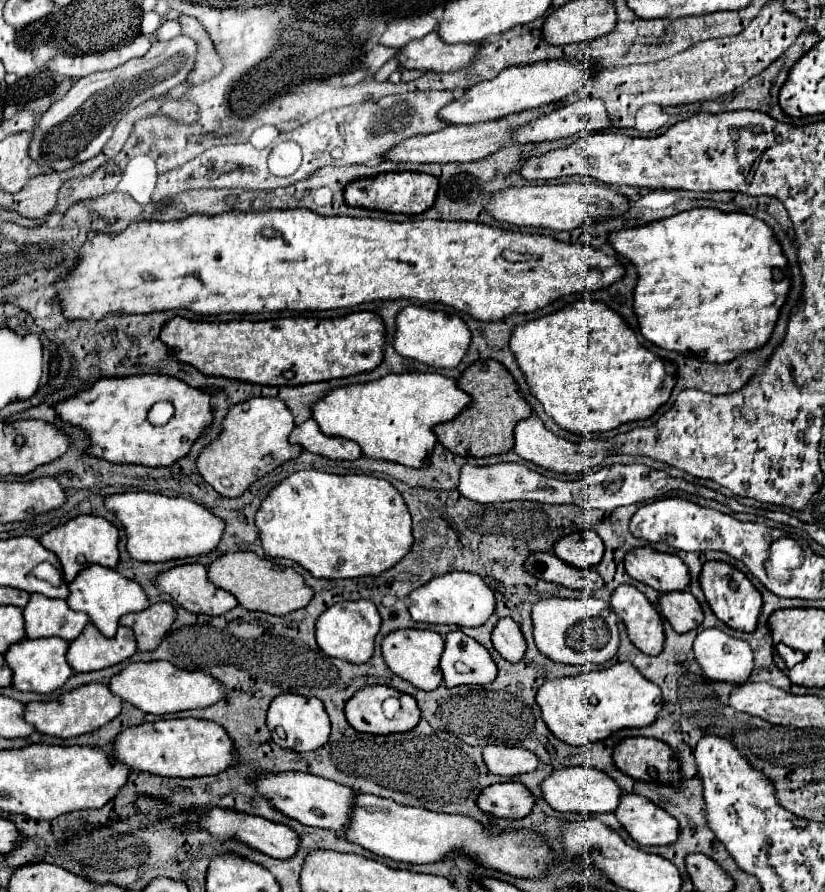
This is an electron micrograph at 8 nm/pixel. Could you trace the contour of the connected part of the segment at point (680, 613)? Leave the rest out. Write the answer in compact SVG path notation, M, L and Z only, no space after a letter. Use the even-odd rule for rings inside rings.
M674 591L662 595L660 613L670 621L670 625L678 633L698 629L704 621L702 607L690 591Z

